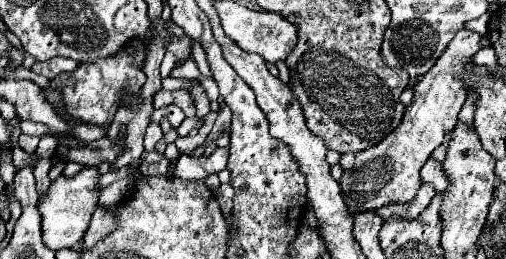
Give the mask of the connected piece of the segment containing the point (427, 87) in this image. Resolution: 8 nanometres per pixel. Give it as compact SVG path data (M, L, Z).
M460 30L444 54L438 58L434 68L422 78L420 84L414 86L414 100L406 108L404 118L400 126L390 132L378 146L366 148L356 154L354 168L344 170L344 174L350 174L352 182L344 182L344 174L340 178L342 194L346 198L346 206L350 214L366 212L366 210L378 210L388 204L408 204L414 200L418 188L420 188L420 168L430 158L430 154L444 142L444 134L454 130L458 122L458 112L466 100L464 84L454 78L456 72L460 72L468 62L472 62L472 56L480 50L480 34L472 30Z

